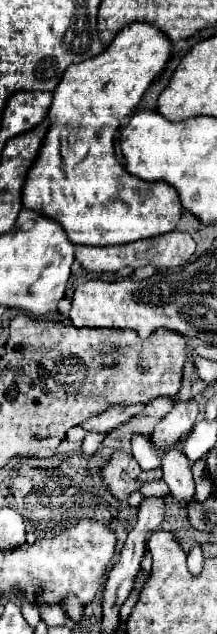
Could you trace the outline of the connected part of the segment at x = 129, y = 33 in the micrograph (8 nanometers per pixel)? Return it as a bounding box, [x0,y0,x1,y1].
[23,25,183,245]

